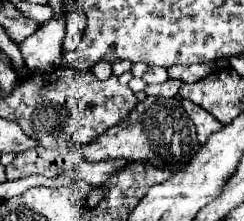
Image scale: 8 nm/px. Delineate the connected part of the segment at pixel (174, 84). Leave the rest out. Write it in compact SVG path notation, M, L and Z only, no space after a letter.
M166 80L164 84L158 84L158 86L154 86L154 84L150 84L150 86L146 86L146 94L148 96L160 96L160 98L174 98L176 94L178 94L178 90L180 90L180 80Z

